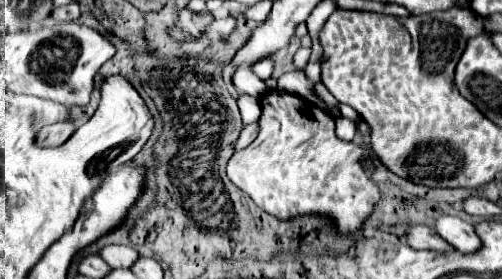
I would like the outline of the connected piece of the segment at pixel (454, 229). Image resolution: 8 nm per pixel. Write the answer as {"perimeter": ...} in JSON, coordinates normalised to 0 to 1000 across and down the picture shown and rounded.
{"perimeter":[[[875,774],[867,796],[867,824],[914,903],[934,910],[958,889],[958,860],[950,860],[950,832],[942,832],[942,810],[910,774]]]}

